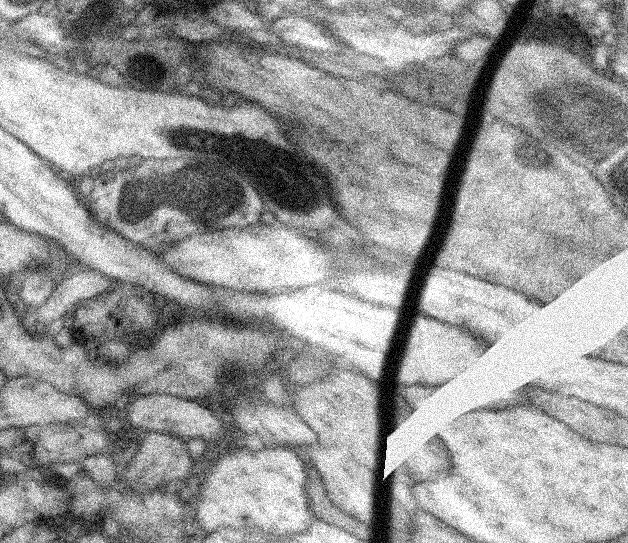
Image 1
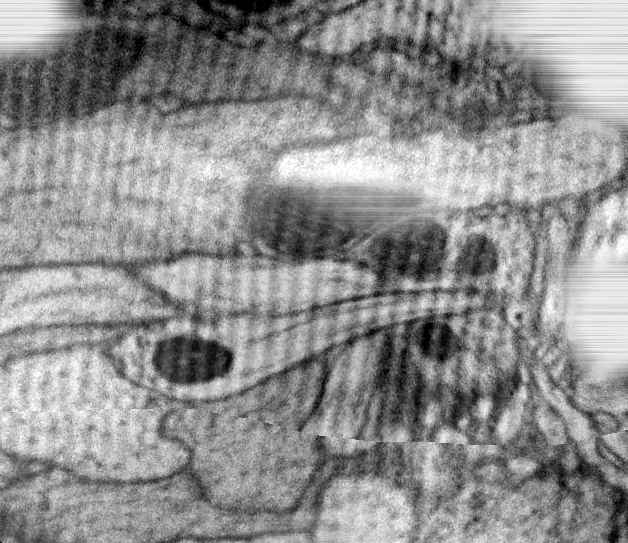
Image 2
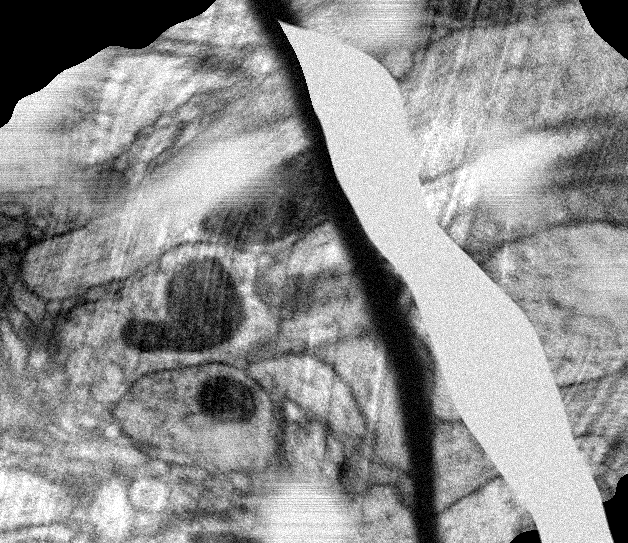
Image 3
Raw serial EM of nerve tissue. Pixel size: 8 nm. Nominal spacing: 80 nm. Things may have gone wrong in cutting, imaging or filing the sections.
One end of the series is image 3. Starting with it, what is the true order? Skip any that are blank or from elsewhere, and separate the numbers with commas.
3, 2, 1

